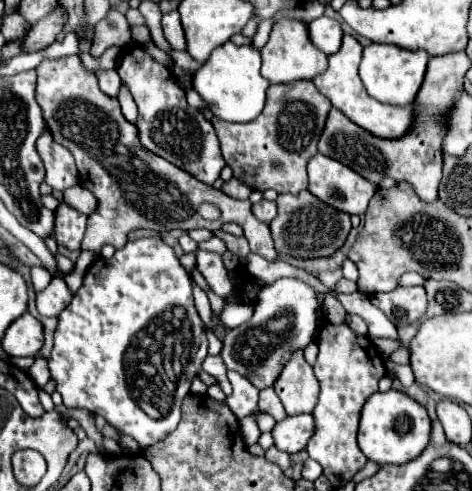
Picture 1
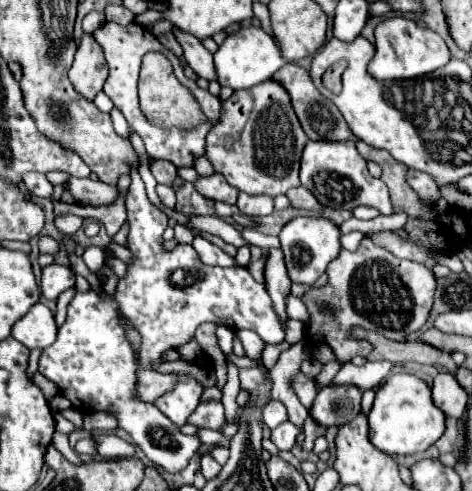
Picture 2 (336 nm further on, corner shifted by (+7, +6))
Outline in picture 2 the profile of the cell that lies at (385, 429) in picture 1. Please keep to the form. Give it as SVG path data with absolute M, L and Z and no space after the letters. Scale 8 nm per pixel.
M395 374L375 394L369 412L369 430L373 446L385 454L417 454L433 446L445 432L445 414L433 404L431 388L417 376Z

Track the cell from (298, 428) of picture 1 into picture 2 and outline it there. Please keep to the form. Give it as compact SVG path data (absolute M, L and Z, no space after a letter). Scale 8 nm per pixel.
M331 384L319 390L309 414L325 426L343 426L361 410L361 390L353 384Z

